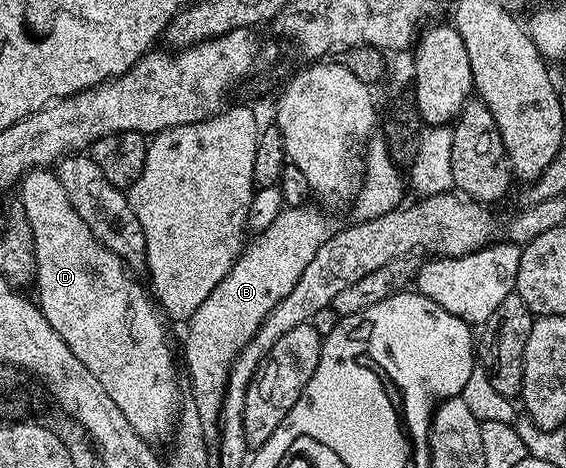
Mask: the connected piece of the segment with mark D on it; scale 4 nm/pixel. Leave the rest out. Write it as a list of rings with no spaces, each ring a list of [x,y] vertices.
[[[41,168],[24,175],[18,183],[18,197],[26,212],[26,220],[30,220],[30,232],[34,232],[34,244],[36,245],[34,290],[40,293],[38,305],[40,311],[46,316],[46,320],[50,320],[50,328],[54,328],[54,332],[58,332],[58,336],[62,336],[62,340],[66,340],[70,352],[74,352],[74,356],[78,356],[78,360],[82,360],[82,364],[86,364],[86,368],[90,368],[90,372],[94,372],[98,384],[102,384],[102,388],[106,388],[110,400],[114,400],[114,404],[118,404],[122,416],[126,416],[126,420],[130,420],[130,428],[134,428],[134,432],[138,432],[138,436],[142,436],[142,440],[148,442],[149,446],[153,448],[159,447],[159,442],[167,443],[178,413],[178,401],[176,402],[176,362],[178,366],[178,358],[177,355],[176,358],[172,355],[172,346],[168,343],[168,330],[164,327],[166,318],[159,305],[154,301],[153,295],[146,289],[145,283],[143,286],[136,279],[139,277],[124,265],[123,260],[114,256],[114,252],[110,252],[110,248],[102,245],[94,236],[94,232],[90,232],[90,228],[86,228],[86,220],[82,220],[82,216],[78,216],[78,212],[74,212],[74,204],[70,204],[70,196],[66,196],[66,188],[62,188],[58,176],[51,169]]]

